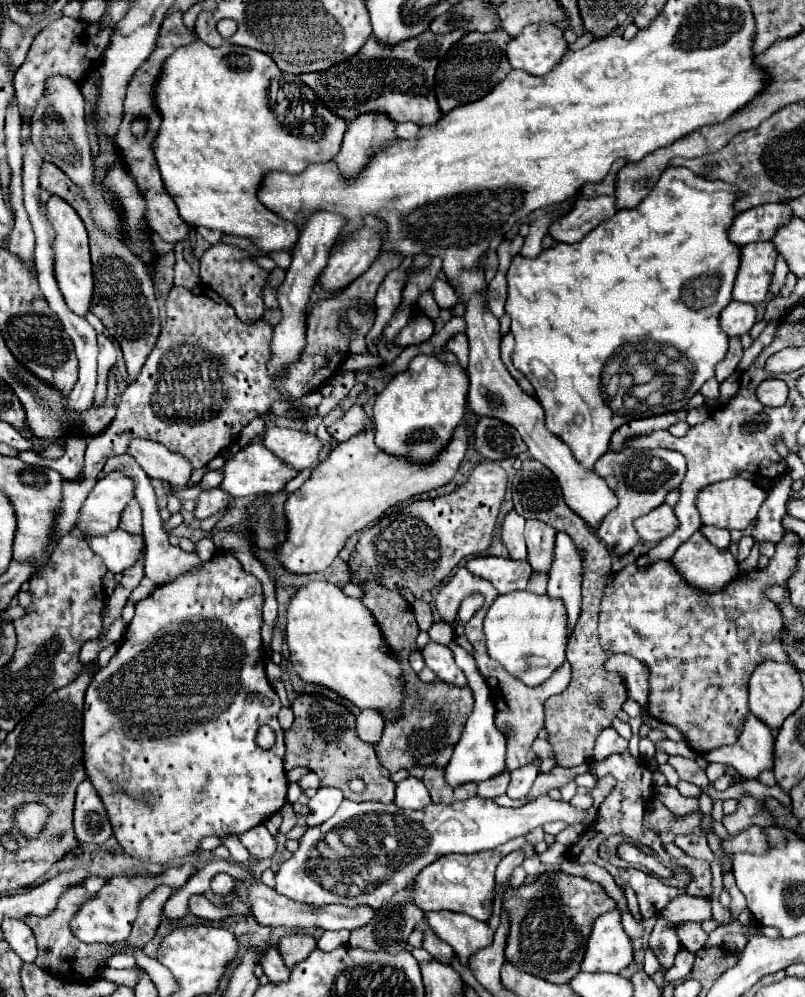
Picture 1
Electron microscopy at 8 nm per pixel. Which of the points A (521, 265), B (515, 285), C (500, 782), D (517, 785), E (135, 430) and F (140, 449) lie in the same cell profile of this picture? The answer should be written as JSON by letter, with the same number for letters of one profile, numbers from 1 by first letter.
{"A":1,"B":1,"C":2,"D":3,"E":4,"F":5}

